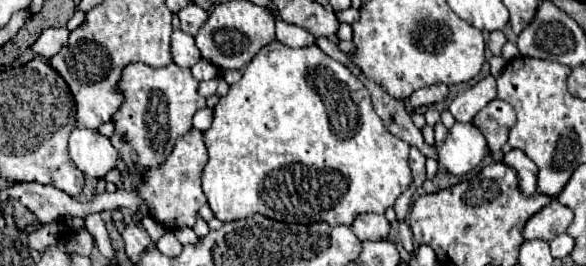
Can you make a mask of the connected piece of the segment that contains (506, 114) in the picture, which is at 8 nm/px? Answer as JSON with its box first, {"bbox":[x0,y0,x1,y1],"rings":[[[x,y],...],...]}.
{"bbox":[473,99,517,153],"rings":[[[501,99],[489,101],[473,117],[473,125],[483,133],[491,153],[499,151],[505,145],[507,135],[509,135],[511,127],[515,125],[515,121],[517,121],[517,117],[515,117],[513,107],[509,103],[505,103],[505,101],[501,101]]]}

